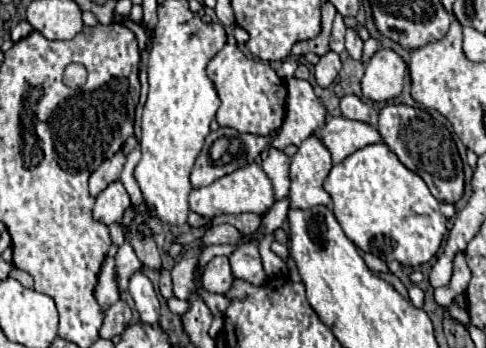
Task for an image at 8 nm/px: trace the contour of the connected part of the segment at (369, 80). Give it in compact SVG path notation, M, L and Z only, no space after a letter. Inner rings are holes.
M389 47L379 49L361 79L361 89L367 99L373 101L389 101L393 97L399 97L403 91L407 75L407 63L399 53L395 53Z

